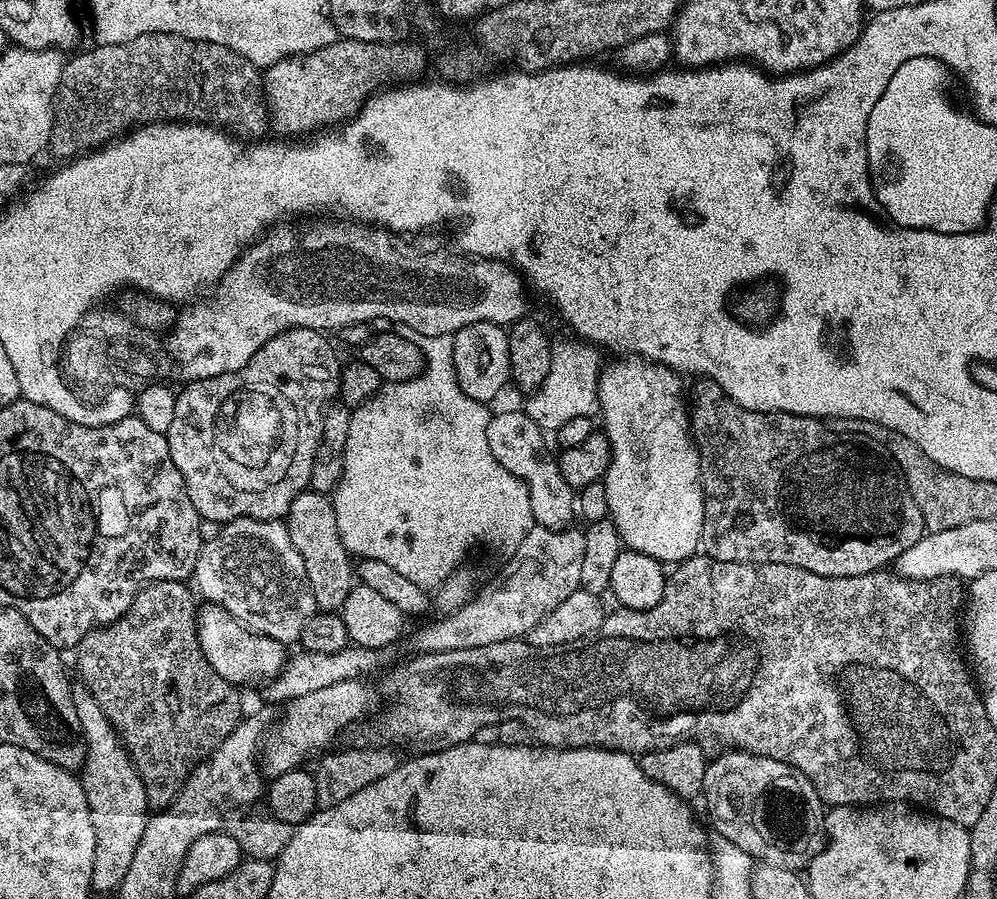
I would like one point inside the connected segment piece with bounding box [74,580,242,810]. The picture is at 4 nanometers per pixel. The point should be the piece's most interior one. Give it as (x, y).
(171, 709)

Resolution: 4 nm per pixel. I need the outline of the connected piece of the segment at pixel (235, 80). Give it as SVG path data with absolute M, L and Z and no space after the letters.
M151 32L142 34L125 44L96 44L89 52L77 51L76 57L69 59L62 70L60 79L60 89L54 97L54 123L52 125L52 139L50 141L50 152L63 158L75 158L91 152L93 148L102 148L118 136L125 132L132 131L133 128L141 124L159 124L161 122L195 122L198 124L211 124L214 128L219 128L228 133L229 136L243 140L245 142L256 142L261 139L270 128L270 117L268 106L262 91L262 72L255 64L251 64L242 54L230 50L226 46L218 46L214 42L202 42L201 40L191 40L182 38L174 34L162 34L161 32Z

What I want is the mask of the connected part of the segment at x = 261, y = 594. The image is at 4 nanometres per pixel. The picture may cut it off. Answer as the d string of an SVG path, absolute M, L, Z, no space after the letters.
M238 518L223 525L218 538L204 542L194 573L194 588L209 604L225 608L252 632L269 636L286 646L299 641L317 611L302 554L290 542L284 520Z

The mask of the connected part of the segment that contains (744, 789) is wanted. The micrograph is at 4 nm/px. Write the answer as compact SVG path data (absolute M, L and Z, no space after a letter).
M721 751L709 759L702 800L708 803L708 812L716 827L715 835L730 838L734 846L746 850L753 861L761 864L804 870L826 843L826 805L814 790L810 778L806 778L786 762L778 762L774 758L766 758L753 752Z

